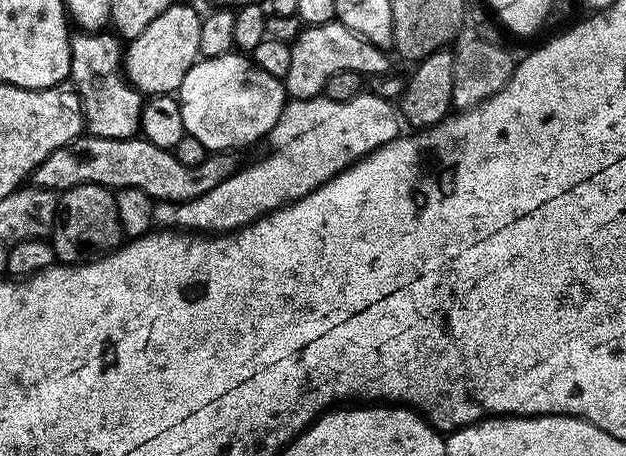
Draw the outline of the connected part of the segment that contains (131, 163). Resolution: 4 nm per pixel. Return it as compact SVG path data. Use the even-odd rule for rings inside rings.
M81 134L66 146L54 150L46 162L33 170L30 180L35 187L51 188L57 194L79 184L102 184L113 190L138 187L158 202L180 203L209 193L232 176L240 167L237 156L230 150L215 152L197 166L186 166L171 149L154 146L143 138L111 140Z

